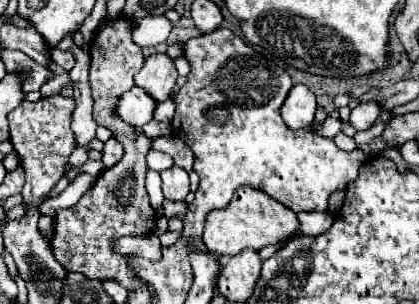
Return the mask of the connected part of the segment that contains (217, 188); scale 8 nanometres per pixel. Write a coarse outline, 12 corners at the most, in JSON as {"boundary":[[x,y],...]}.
{"boundary":[[188,39],[174,135],[200,177],[184,237],[252,185],[328,211],[366,155],[280,117],[278,63]]}

